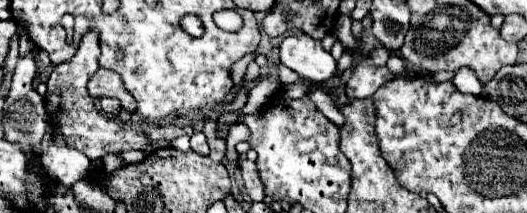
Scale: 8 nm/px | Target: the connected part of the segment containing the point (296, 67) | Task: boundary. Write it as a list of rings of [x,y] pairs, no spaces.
[[[292,34],[284,38],[280,44],[280,60],[300,78],[316,82],[326,82],[336,70],[332,54],[326,52],[318,40],[306,34]]]

